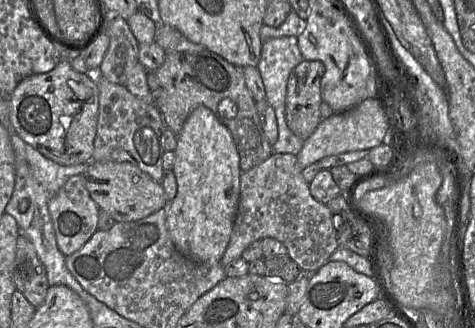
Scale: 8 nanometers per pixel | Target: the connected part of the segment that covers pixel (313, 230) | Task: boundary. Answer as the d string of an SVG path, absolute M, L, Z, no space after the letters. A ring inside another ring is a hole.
M273 153L258 166L248 171L242 171L237 216L230 241L221 258L221 264L225 267L234 260L241 258L244 250L253 242L264 238L273 238L283 243L287 248L288 256L303 271L310 272L316 272L325 265L329 261L329 257L339 247L336 220L326 204L322 204L312 197L309 184L303 177L296 155Z

